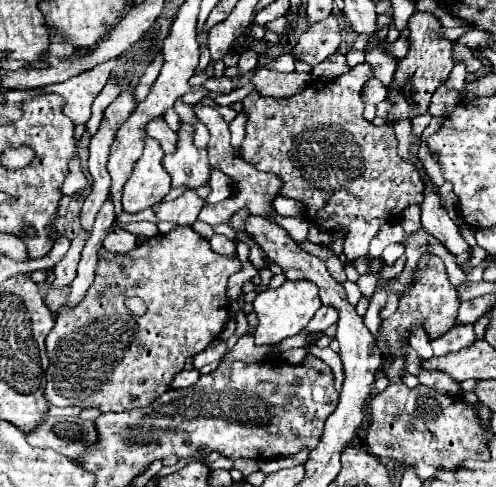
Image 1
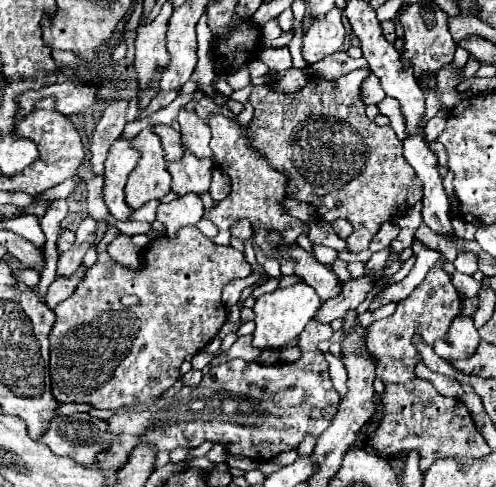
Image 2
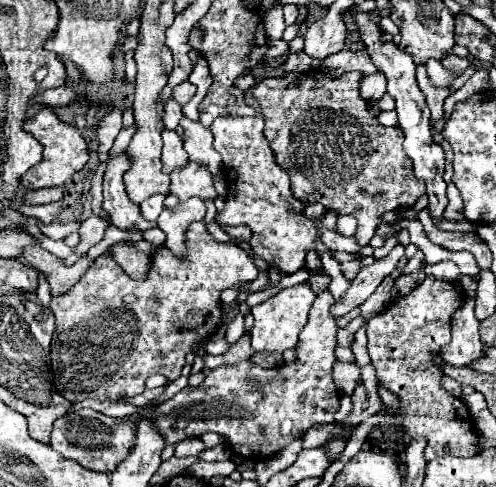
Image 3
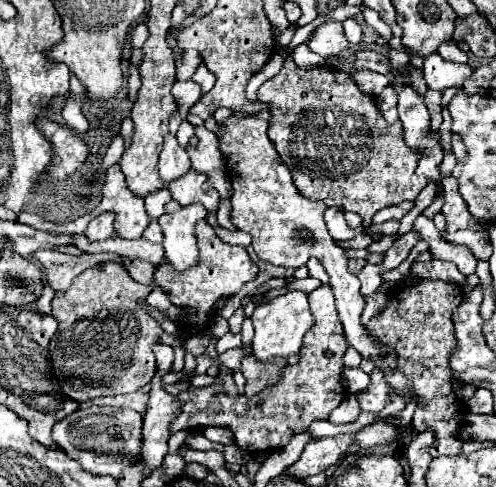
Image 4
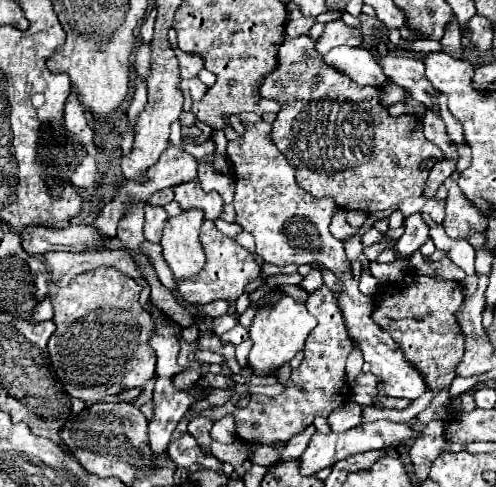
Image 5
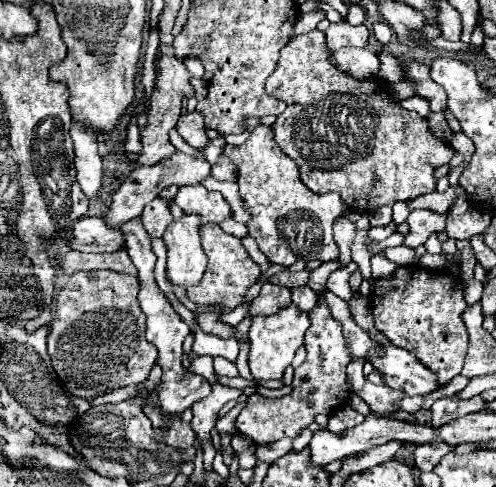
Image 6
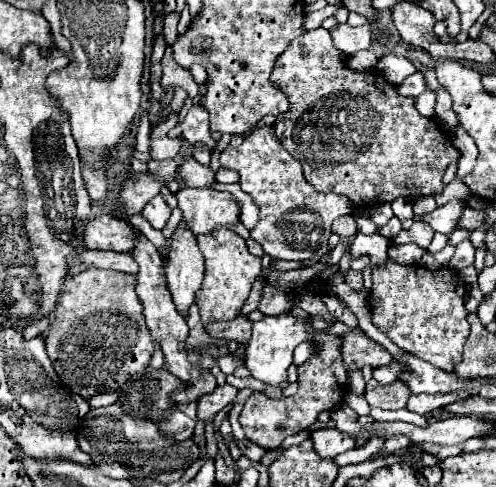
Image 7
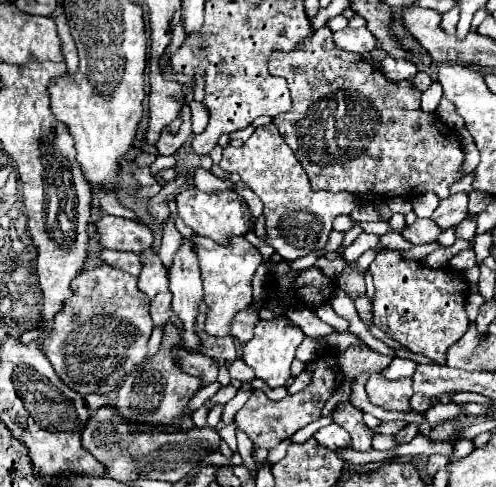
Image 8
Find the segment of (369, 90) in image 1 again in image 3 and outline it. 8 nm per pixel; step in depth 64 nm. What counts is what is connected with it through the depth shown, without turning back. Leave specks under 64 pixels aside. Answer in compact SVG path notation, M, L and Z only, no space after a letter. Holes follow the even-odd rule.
M378 72L376 74L368 74L368 76L362 78L362 82L360 82L360 96L366 102L378 102L384 96L384 92L386 92L384 76L380 76Z

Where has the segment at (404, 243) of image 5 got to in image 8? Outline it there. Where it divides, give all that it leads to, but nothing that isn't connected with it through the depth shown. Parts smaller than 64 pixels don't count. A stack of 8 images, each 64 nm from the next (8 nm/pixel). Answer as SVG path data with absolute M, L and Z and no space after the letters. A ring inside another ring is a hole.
M454 194L446 200L440 200L440 206L434 210L432 220L438 224L438 228L448 230L458 226L468 214L468 194Z

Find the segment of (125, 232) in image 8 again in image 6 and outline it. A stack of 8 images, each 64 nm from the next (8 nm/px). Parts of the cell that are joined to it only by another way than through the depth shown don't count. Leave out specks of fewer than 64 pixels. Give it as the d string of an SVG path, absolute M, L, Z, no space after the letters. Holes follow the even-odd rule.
M82 218L70 230L70 248L78 252L116 252L124 246L118 228L108 228L102 218Z

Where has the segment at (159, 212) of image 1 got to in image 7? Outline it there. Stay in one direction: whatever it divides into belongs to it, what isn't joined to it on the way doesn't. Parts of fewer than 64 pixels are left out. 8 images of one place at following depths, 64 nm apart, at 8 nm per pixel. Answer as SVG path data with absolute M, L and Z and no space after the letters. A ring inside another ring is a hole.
M180 222L172 234L164 272L178 312L188 316L188 308L194 304L196 290L202 284L204 254L200 252L196 236L186 222Z

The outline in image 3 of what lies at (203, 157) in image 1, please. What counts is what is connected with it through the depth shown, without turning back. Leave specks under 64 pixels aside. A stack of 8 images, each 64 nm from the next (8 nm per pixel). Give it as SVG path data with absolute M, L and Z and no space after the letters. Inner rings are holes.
M188 162L184 168L174 170L170 174L170 178L172 178L170 192L176 194L182 202L188 200L190 196L198 196L202 200L216 198L212 174L208 172L206 166L200 166L196 162Z

